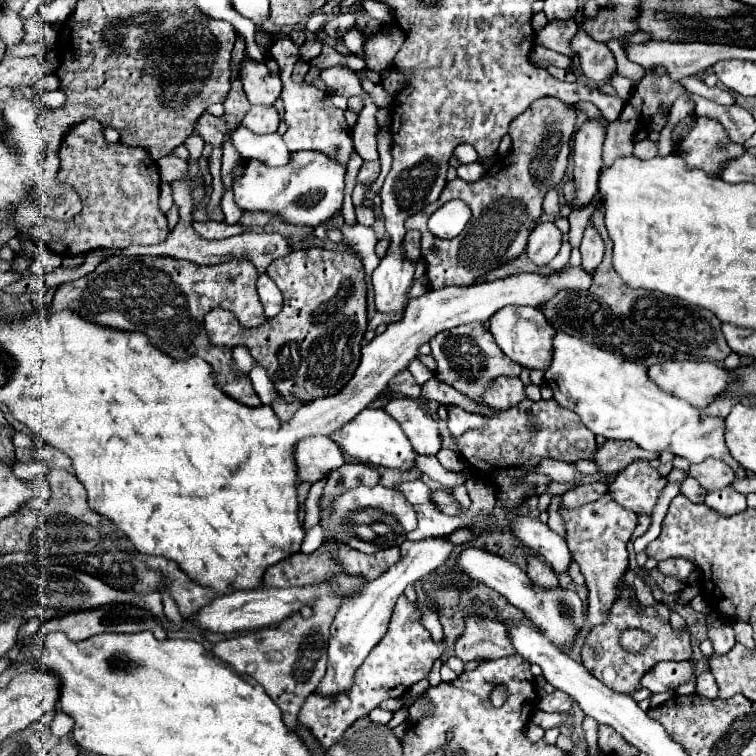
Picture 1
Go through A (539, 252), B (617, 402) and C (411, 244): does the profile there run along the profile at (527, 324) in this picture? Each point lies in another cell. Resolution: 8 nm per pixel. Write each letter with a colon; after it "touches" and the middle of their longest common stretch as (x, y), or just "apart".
A: apart
B: touches (553, 350)
C: apart

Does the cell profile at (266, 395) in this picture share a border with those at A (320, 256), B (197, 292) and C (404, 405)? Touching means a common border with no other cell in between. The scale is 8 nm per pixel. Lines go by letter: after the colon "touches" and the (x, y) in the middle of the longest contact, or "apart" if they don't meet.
A: touches (269, 378)
B: touches (255, 390)
C: apart

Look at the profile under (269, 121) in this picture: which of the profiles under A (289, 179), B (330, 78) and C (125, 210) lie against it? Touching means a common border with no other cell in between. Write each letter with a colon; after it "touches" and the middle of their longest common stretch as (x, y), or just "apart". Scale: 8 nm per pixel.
A: apart
B: apart
C: apart

